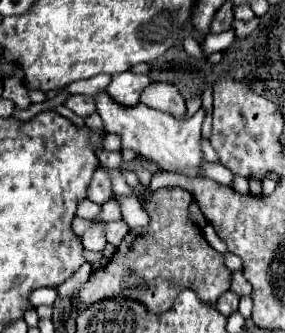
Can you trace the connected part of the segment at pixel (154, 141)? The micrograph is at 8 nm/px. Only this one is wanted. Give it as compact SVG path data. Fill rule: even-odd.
M96 94L96 106L98 114L104 120L106 132L122 136L122 150L134 150L136 154L154 162L164 172L176 172L188 178L200 176L200 166L204 162L200 146L200 126L204 120L202 108L192 118L176 120L170 114L152 110L144 104L132 106L132 110L120 110L120 106L116 106L116 102L112 102L112 98L108 98L106 94Z

